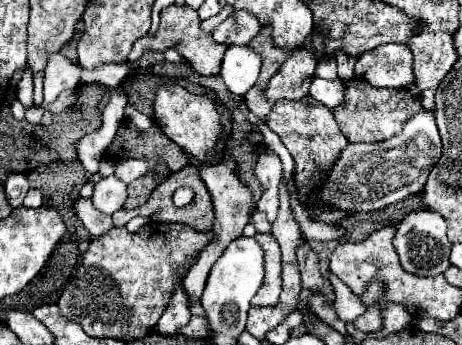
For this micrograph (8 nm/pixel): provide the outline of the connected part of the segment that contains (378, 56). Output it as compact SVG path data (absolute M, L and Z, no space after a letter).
M385 44L357 58L355 76L373 88L407 88L413 78L413 54L405 44Z

